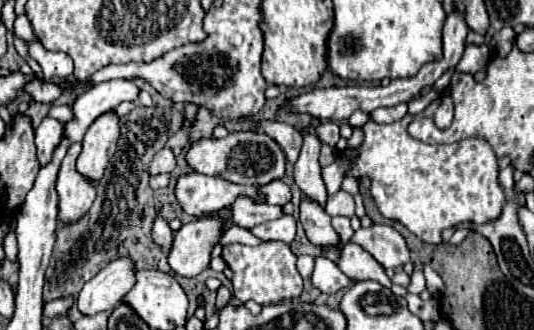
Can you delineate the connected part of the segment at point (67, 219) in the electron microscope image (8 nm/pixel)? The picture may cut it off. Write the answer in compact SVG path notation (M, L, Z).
M71 143L57 175L57 187L55 187L59 195L57 221L61 227L73 225L79 219L83 219L95 199L95 185L83 179L75 169L75 159L79 153L81 153L81 143Z

